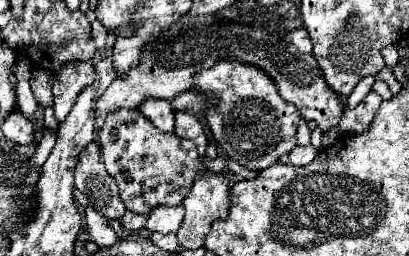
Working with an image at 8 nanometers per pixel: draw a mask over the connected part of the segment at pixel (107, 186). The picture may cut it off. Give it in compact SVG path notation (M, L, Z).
M90 143L84 153L80 153L80 161L74 173L74 187L84 193L90 205L106 219L118 219L124 215L124 203L118 195L118 185L108 177L104 163L100 161L100 147Z

